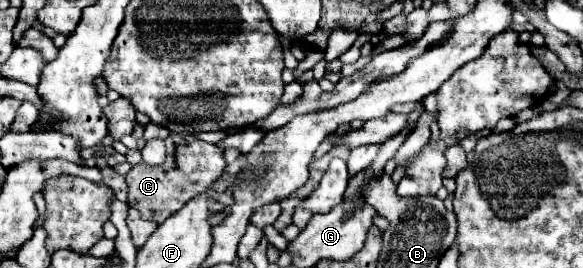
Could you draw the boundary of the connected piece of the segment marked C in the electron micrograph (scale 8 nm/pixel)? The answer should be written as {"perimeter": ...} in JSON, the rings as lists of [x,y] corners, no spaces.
{"perimeter":[[[170,134],[164,142],[168,156],[162,166],[148,166],[146,162],[140,162],[126,174],[128,206],[136,208],[144,220],[154,220],[156,224],[164,222],[164,218],[180,210],[184,202],[196,198],[196,194],[212,186],[212,182],[218,180],[226,168],[224,150],[220,150],[216,144],[202,142],[192,134]]]}

